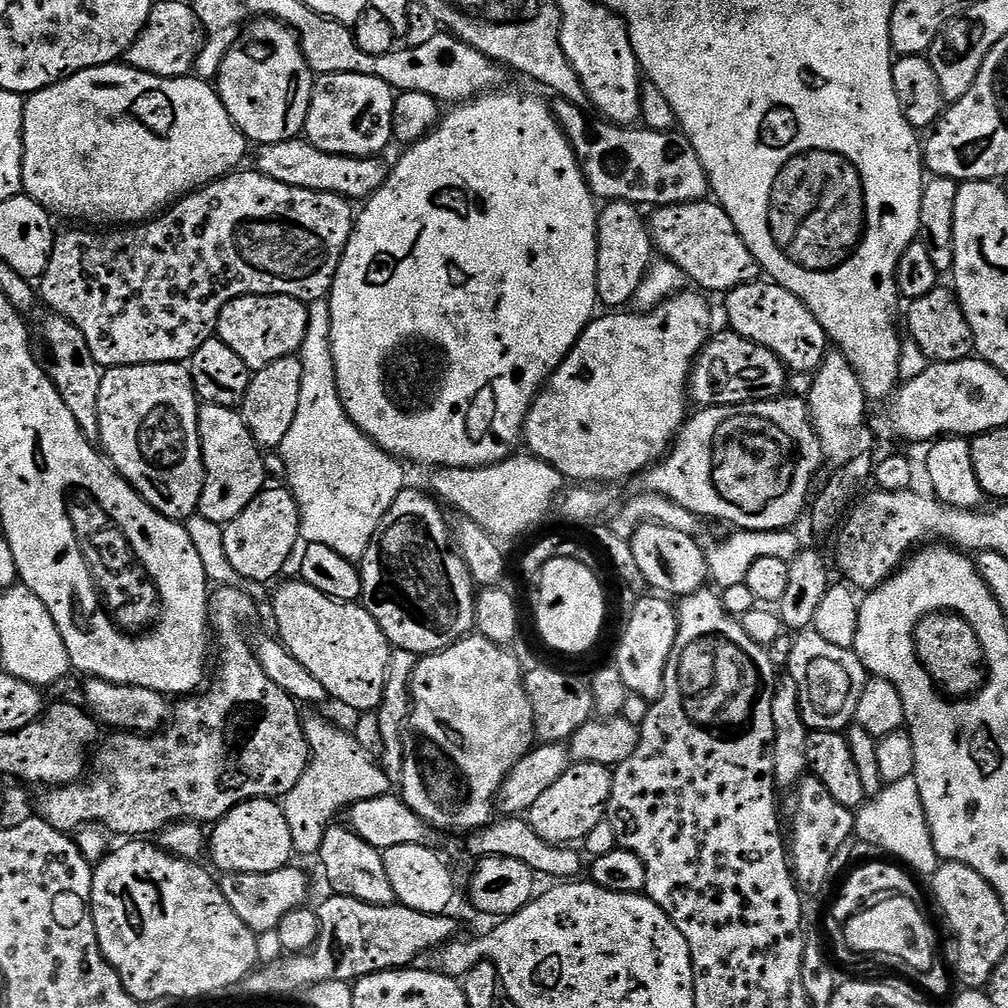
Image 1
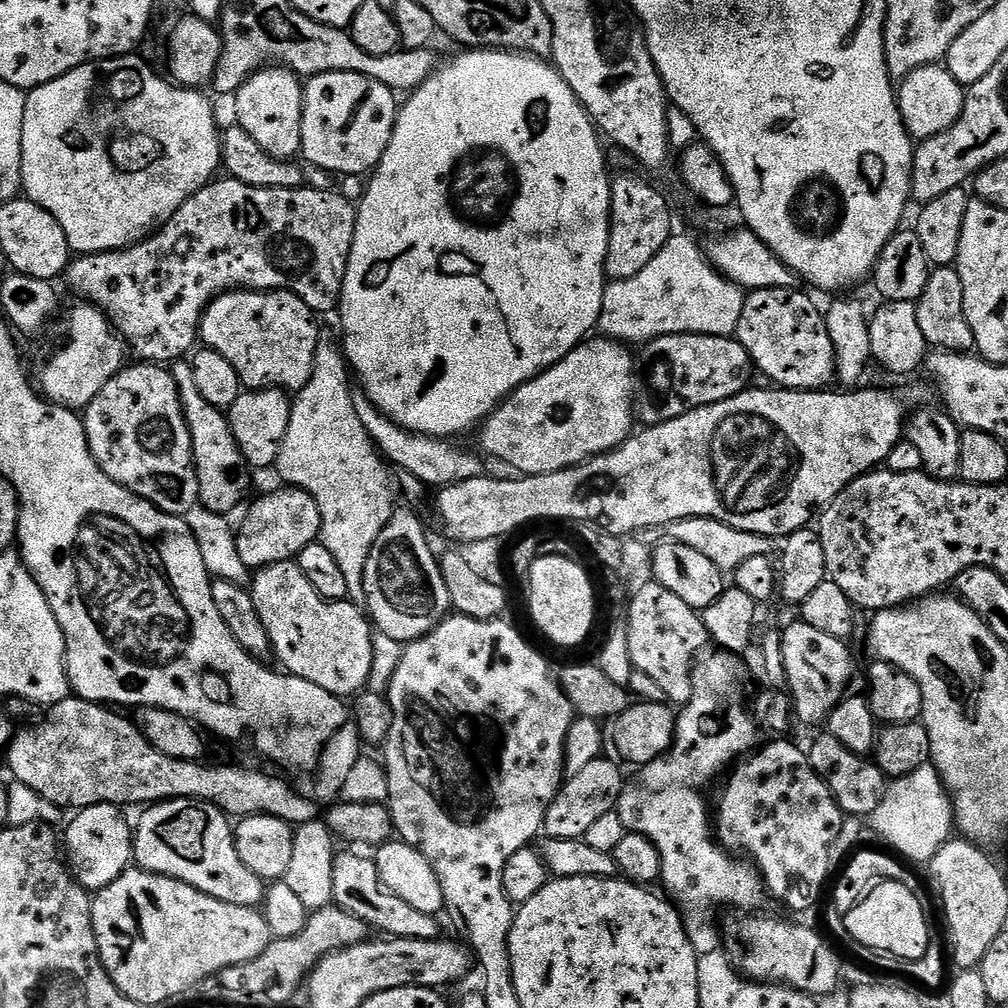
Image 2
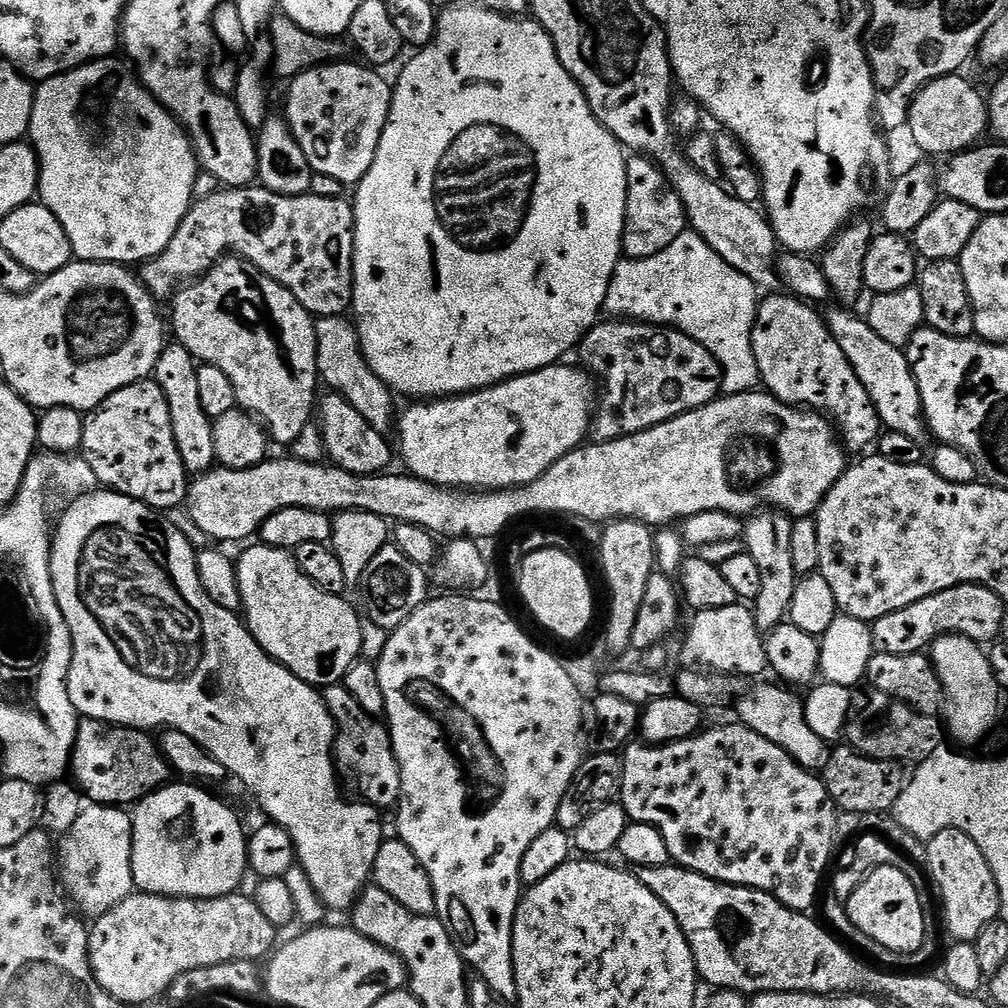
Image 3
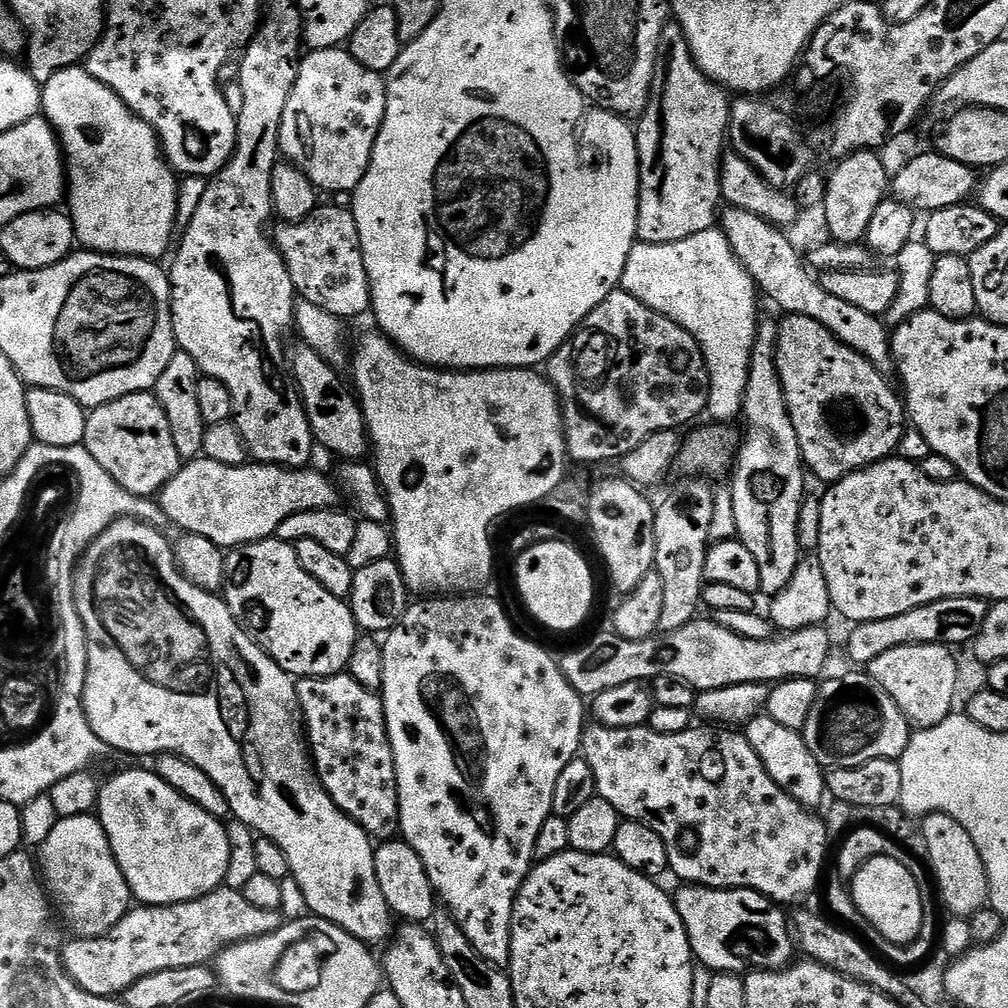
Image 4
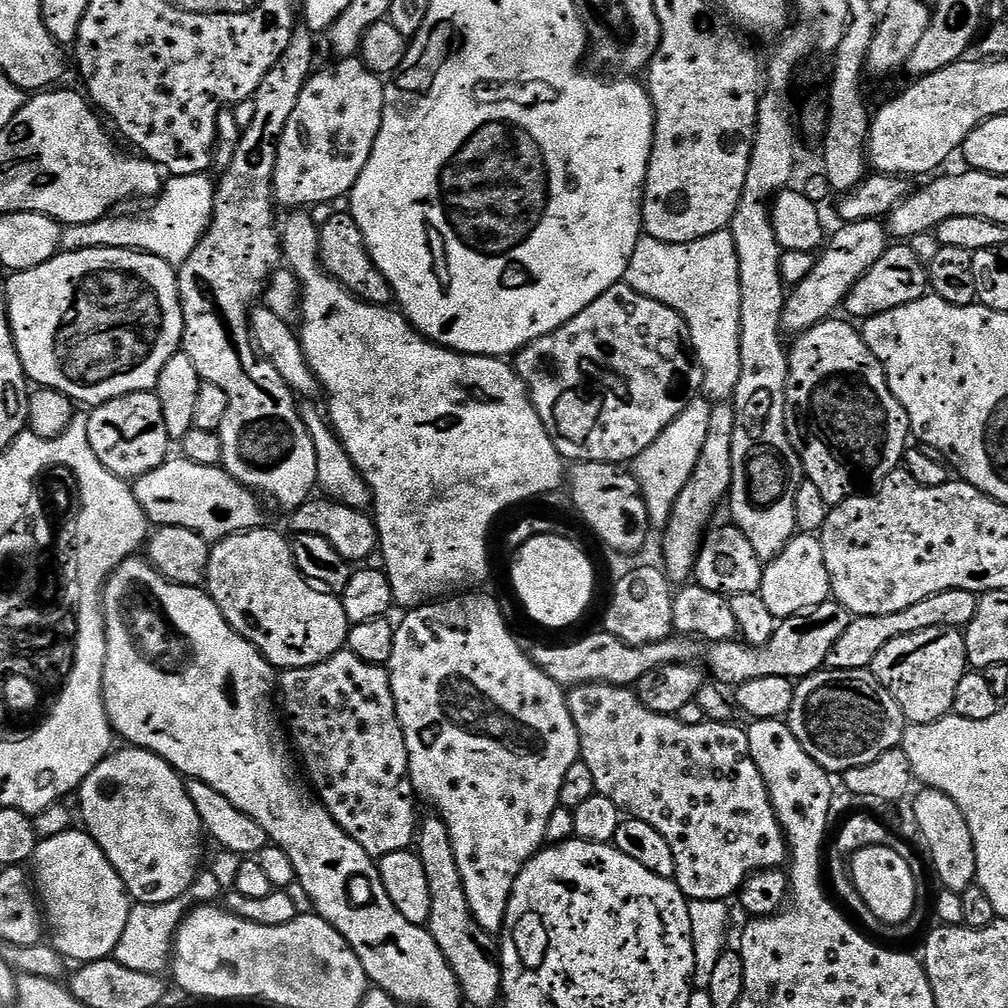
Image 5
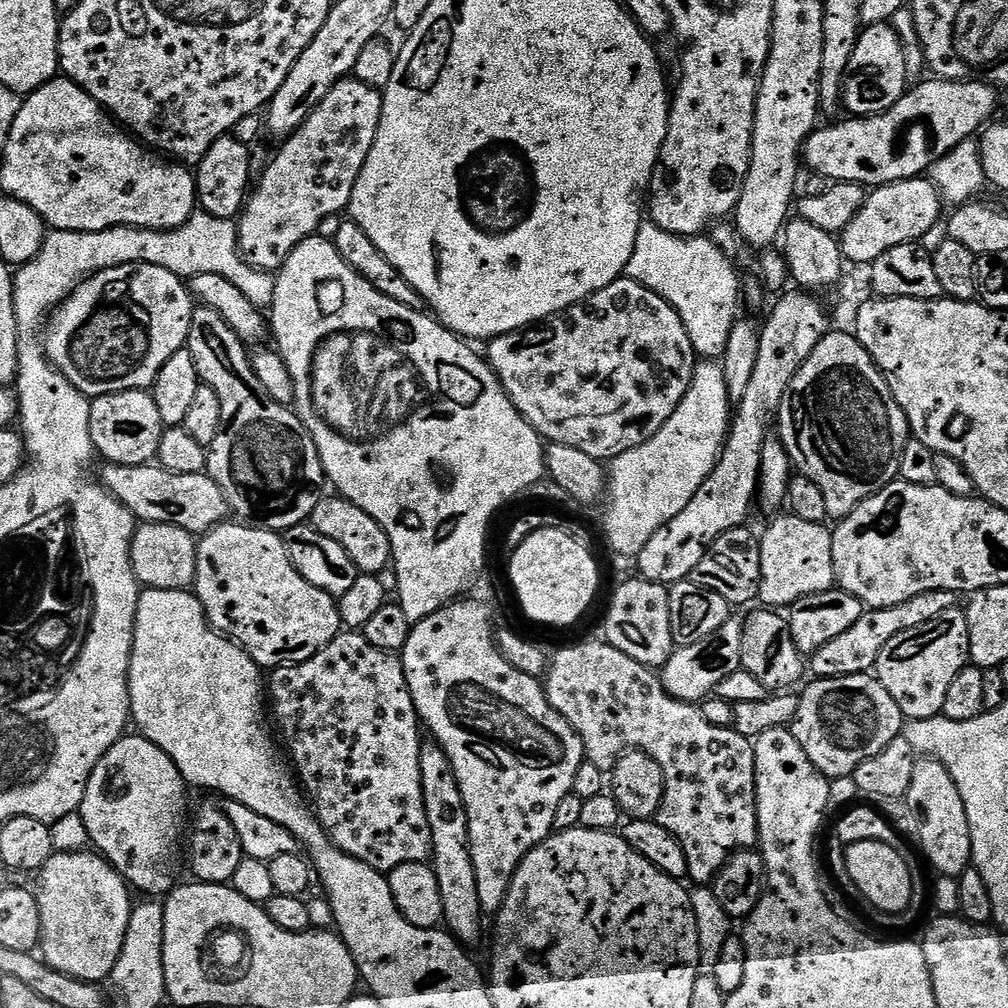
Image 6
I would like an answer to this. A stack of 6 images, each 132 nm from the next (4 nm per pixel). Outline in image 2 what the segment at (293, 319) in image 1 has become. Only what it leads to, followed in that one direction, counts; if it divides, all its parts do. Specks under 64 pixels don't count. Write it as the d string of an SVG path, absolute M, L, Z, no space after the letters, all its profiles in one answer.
M233 290L217 296L204 311L199 339L203 347L222 354L238 370L245 389L283 388L295 394L310 382L314 354L322 338L316 320L317 313L292 292Z

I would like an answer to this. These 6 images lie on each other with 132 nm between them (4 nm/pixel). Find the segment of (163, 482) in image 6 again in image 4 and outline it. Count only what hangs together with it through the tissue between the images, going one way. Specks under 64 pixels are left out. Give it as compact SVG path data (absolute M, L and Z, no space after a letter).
M197 458L189 460L174 478L158 494L160 509L168 515L169 525L180 527L181 533L193 532L210 538L220 548L231 550L242 544L253 544L259 540L275 537L278 526L290 518L290 514L317 512L323 508L336 508L342 492L331 475L323 476L312 466L303 468L280 468L277 464L245 462L236 468L222 466L213 460Z

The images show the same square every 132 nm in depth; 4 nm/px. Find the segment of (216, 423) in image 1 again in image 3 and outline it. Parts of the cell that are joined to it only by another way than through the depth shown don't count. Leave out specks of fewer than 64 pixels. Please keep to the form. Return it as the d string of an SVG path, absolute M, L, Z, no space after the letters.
M172 342L158 358L154 373L155 382L162 390L162 394L166 394L166 402L170 406L170 422L178 454L182 454L184 468L190 474L203 474L216 464L212 433L214 420L206 414L206 410L202 410L202 402L198 395L197 367L197 361L193 360L191 354L178 342Z

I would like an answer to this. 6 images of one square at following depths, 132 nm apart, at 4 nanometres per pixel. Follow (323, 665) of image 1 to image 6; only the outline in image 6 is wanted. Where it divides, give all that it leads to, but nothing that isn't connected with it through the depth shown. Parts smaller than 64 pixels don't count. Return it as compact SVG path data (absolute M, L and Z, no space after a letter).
M225 522L217 524L216 527L211 528L200 536L196 545L196 582L194 594L200 599L200 605L204 608L204 614L208 618L208 623L217 632L235 640L248 653L250 659L260 665L261 669L275 670L284 667L286 664L301 664L302 662L306 662L311 656L318 654L318 650L326 647L335 636L340 635L342 625L337 601L330 594L318 590L318 586L310 586L310 582L306 582L306 578L302 578L302 574L298 574L298 570L290 562L290 554L286 554L283 535L269 532L266 528L249 526L244 522L235 523Z

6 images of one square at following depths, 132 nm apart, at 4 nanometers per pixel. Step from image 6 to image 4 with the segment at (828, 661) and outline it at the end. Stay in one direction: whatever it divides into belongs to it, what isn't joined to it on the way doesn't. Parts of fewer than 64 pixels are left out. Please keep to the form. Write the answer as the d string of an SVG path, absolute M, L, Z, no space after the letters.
M959 596L946 598L938 602L930 602L926 606L918 606L914 610L906 610L906 614L898 614L895 618L878 618L874 622L852 624L852 633L848 636L848 660L852 666L867 666L878 658L878 654L886 654L886 650L894 650L894 646L907 644L956 644L971 645L976 639L978 630L982 630L982 622L986 622L989 601L980 600L976 596Z

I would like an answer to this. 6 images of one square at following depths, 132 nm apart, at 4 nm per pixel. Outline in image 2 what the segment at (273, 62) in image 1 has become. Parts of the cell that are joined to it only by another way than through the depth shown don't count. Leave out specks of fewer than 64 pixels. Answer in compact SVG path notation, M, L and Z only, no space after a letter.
M269 66L260 69L259 72L254 73L244 85L235 92L234 101L236 100L236 116L238 119L239 127L246 130L246 134L250 134L250 138L254 138L254 142L258 142L258 146L266 154L270 154L274 158L279 160L292 160L293 158L301 155L302 149L300 146L300 139L302 138L302 110L304 109L304 84L302 83L301 77L297 76L294 72L289 72L287 68L283 66Z

